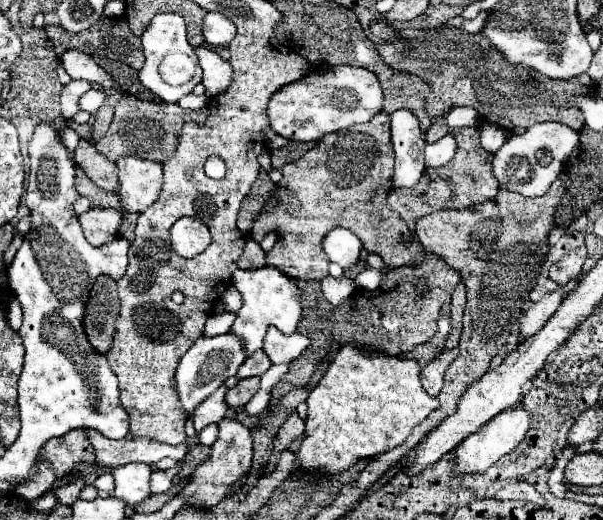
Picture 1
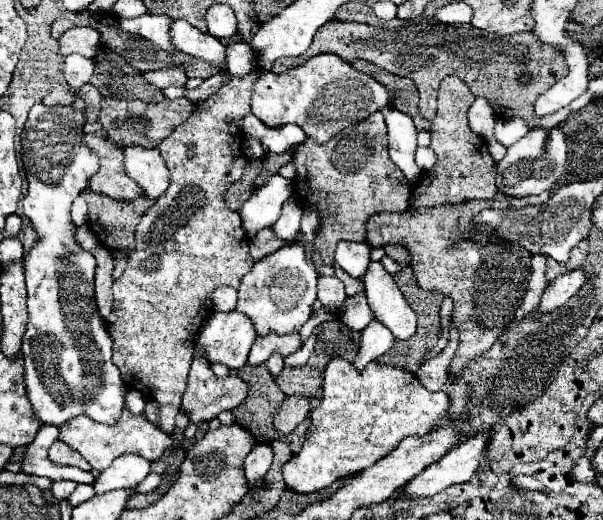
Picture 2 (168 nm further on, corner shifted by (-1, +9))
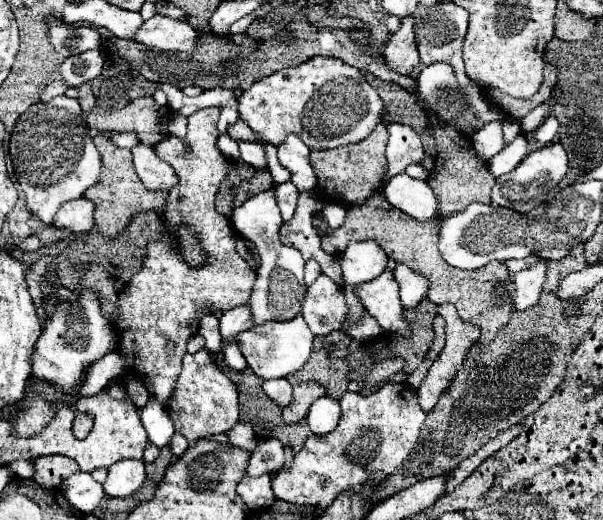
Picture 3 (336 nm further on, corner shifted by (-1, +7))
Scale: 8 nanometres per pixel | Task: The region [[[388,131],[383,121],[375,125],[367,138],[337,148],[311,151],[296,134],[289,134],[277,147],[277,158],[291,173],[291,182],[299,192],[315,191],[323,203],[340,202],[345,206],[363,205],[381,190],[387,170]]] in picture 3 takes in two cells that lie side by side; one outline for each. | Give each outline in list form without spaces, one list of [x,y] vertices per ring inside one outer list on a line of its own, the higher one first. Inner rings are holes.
[[[383,121],[375,125],[367,138],[337,148],[310,152],[311,167],[317,178],[315,194],[323,203],[340,202],[345,206],[363,205],[381,190],[387,170],[388,131]]]
[[[289,134],[277,147],[277,158],[291,173],[291,182],[299,192],[312,191],[316,187],[317,178],[310,163],[310,148],[296,134]]]

